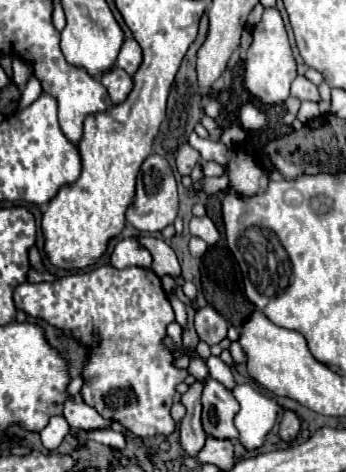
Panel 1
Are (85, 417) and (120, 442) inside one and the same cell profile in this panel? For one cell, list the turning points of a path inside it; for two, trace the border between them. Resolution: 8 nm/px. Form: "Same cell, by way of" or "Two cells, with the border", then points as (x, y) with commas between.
Two cells, with the border (72, 430), (81, 429), (85, 431), (90, 431), (104, 430), (107, 428)

